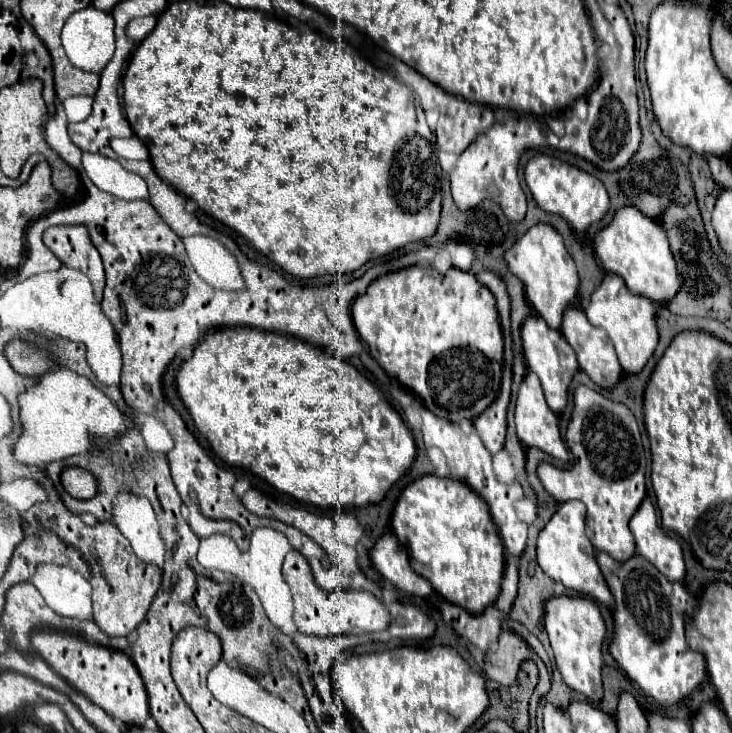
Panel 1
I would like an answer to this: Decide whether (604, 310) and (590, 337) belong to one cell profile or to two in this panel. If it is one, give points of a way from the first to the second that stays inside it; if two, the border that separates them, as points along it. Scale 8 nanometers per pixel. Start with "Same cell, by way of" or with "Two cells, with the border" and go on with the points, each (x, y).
Two cells, with the border (583, 308), (590, 324), (607, 332), (607, 337), (614, 345), (624, 374)

